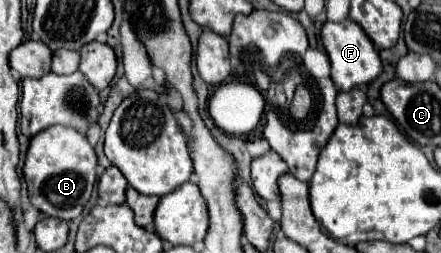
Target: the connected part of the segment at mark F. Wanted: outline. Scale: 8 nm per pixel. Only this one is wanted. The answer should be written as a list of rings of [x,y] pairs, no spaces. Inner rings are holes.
[[[344,19],[340,23],[326,21],[322,25],[320,37],[322,37],[324,49],[330,57],[332,81],[336,83],[336,87],[340,91],[348,91],[352,87],[364,87],[364,85],[372,83],[382,73],[382,61],[378,57],[378,51],[374,49],[368,35],[360,29],[360,25],[356,25],[352,19]]]

